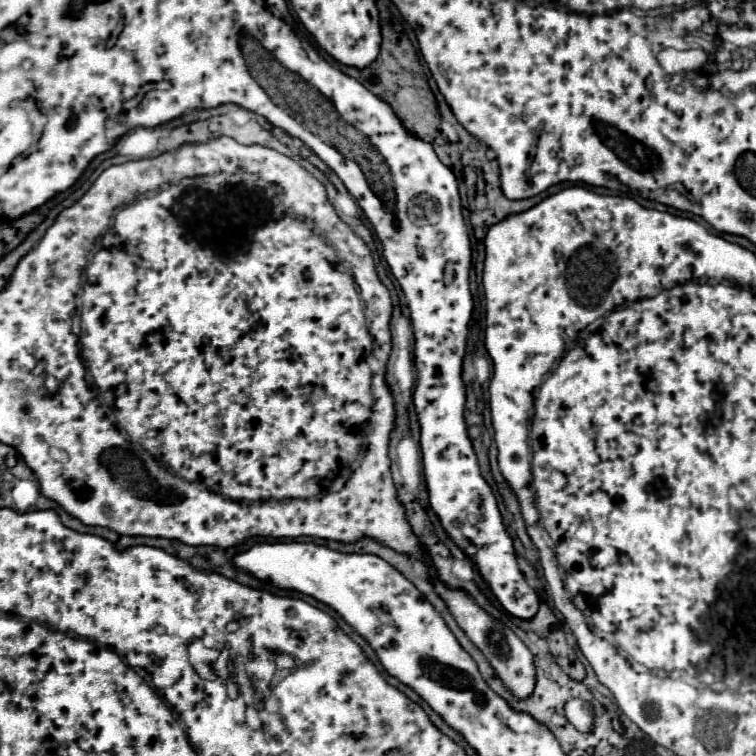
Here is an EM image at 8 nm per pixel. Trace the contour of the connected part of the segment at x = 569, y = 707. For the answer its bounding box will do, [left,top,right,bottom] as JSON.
[565,699,593,733]

